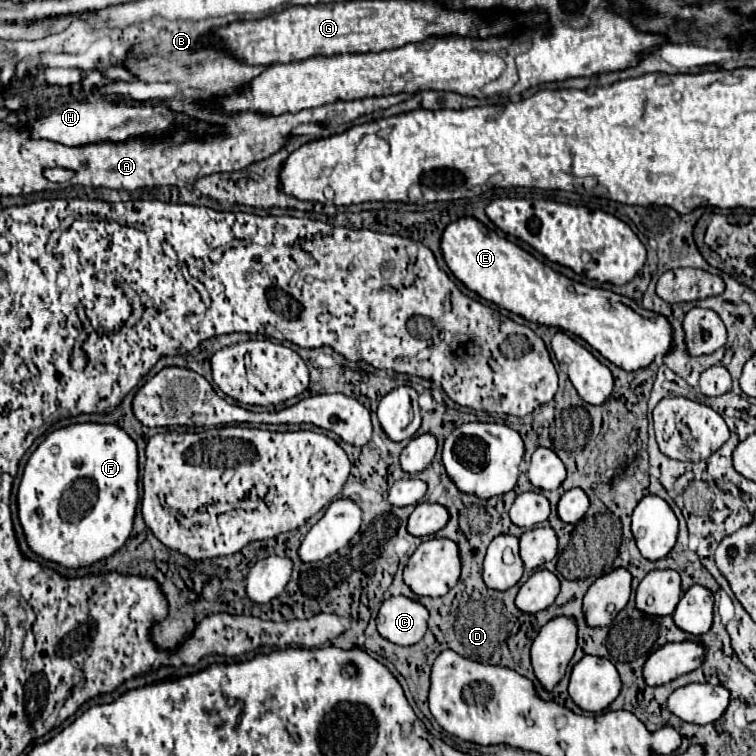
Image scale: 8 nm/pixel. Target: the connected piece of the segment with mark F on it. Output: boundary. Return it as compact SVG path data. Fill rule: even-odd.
M79 423L49 433L29 457L17 493L17 515L29 549L45 561L55 561L67 569L91 567L93 563L105 561L131 535L133 517L139 501L137 479L137 445L117 425Z

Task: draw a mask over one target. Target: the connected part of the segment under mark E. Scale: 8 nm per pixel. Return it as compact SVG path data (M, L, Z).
M473 217L449 223L443 231L441 249L451 273L479 297L493 301L527 321L575 333L607 361L625 371L643 369L655 359L655 353L665 355L671 349L671 325L663 315L647 311L613 291L567 279L519 245L489 231Z

